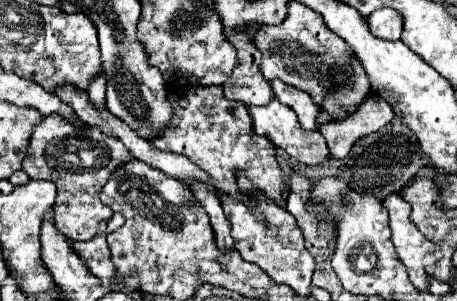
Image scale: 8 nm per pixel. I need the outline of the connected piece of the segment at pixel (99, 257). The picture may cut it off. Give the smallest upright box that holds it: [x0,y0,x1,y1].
[73,232,113,282]

